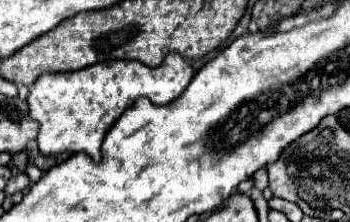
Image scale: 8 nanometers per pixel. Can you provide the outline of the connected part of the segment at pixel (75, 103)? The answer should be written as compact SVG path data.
M170 53L158 67L148 67L140 61L108 61L84 67L80 71L48 73L36 79L32 91L26 97L28 115L40 123L36 137L42 155L78 153L86 151L94 159L100 153L100 145L108 129L118 117L136 101L136 97L148 97L154 105L166 105L174 101L194 77L192 65L178 53Z

